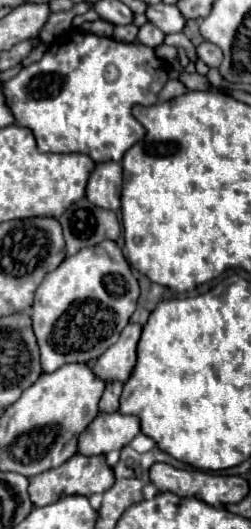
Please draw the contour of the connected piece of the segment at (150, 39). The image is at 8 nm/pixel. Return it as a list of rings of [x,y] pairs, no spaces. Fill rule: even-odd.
[[[145,22],[145,24],[139,28],[137,42],[155,48],[155,46],[159,46],[159,44],[163,42],[163,36],[165,36],[165,34],[163,34],[161,30],[157,30],[157,26],[153,26],[151,22]]]

